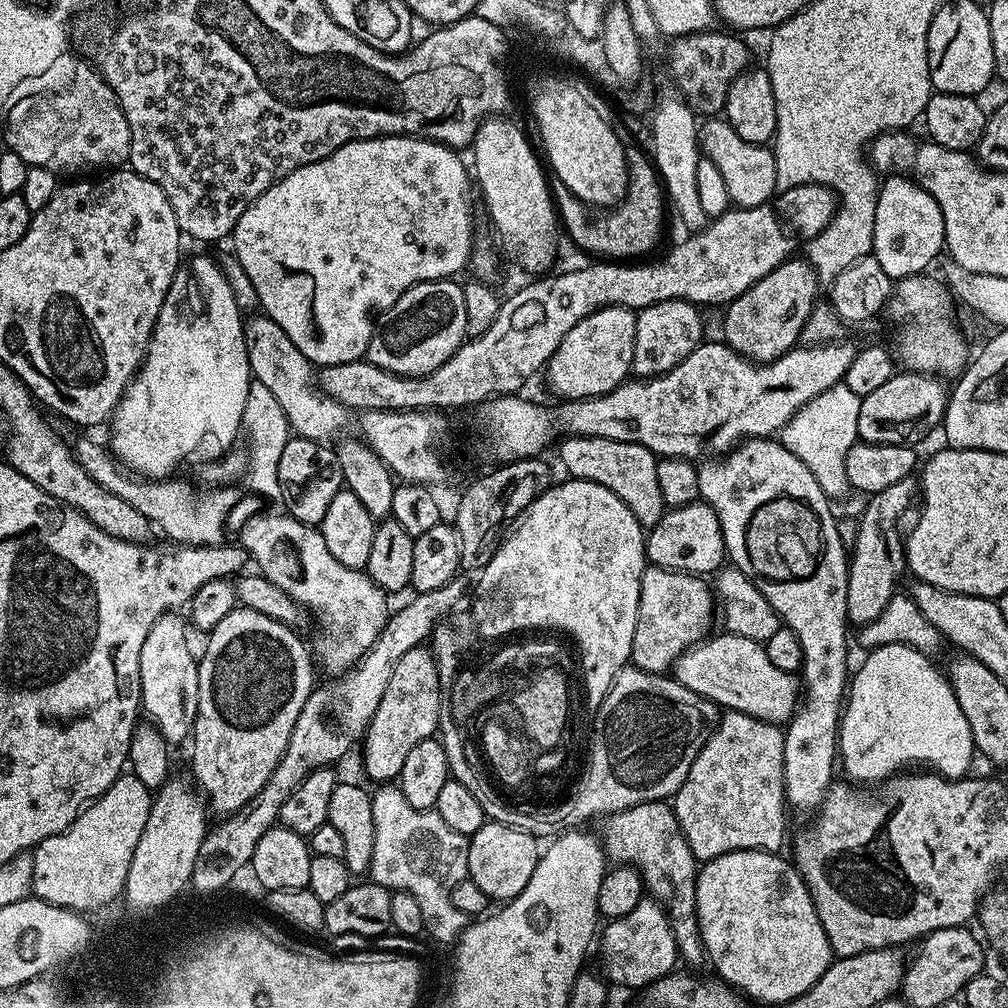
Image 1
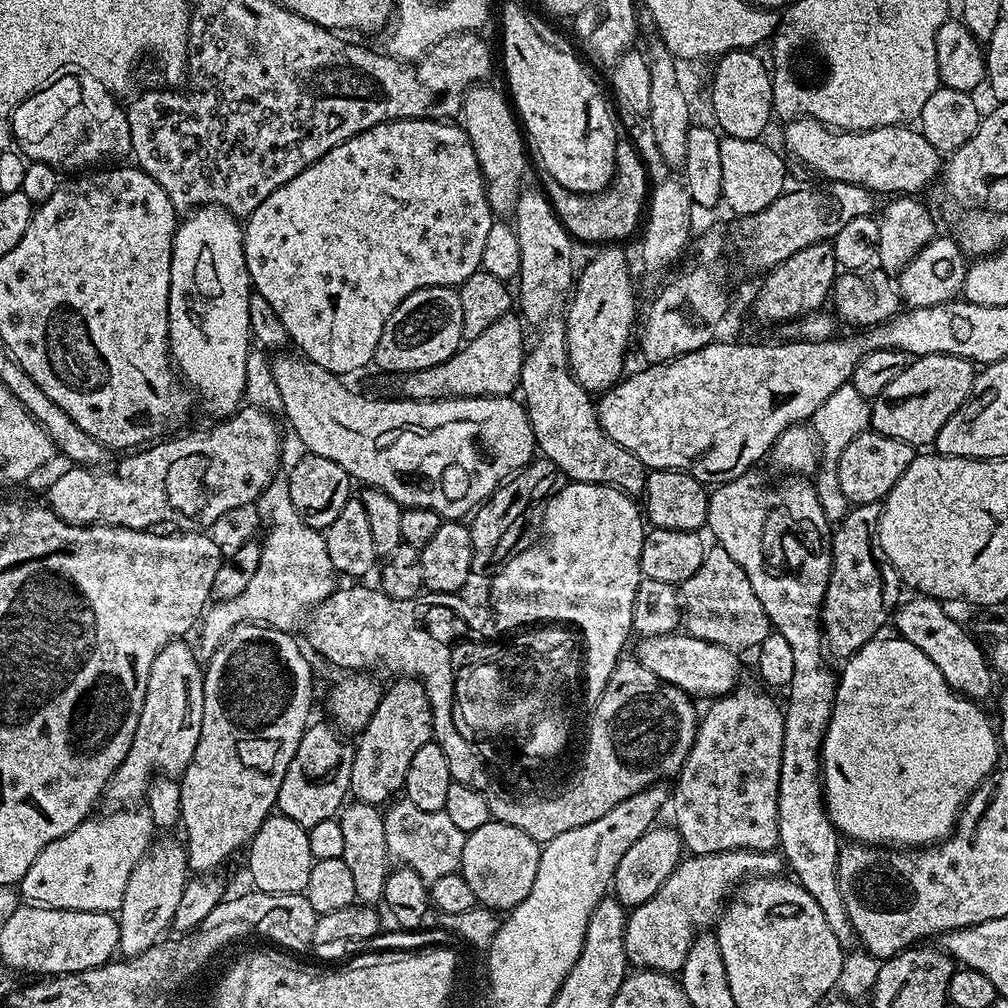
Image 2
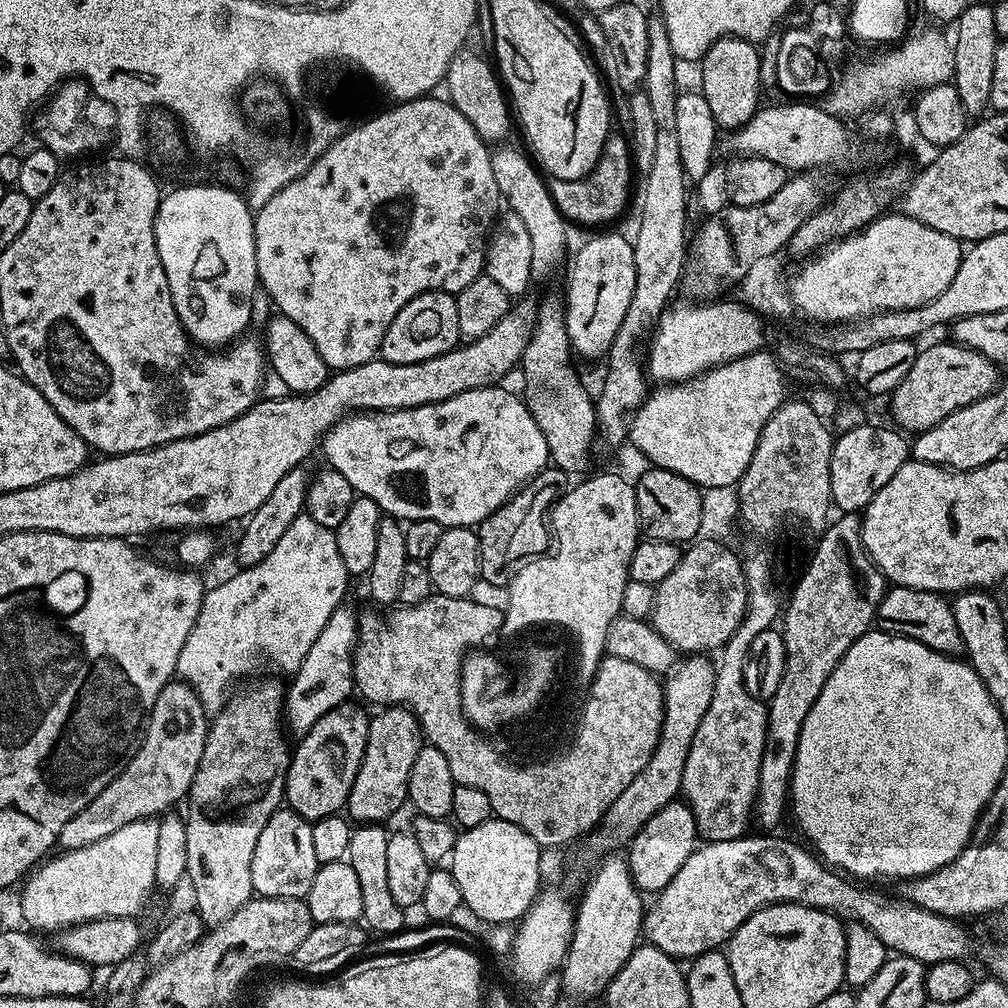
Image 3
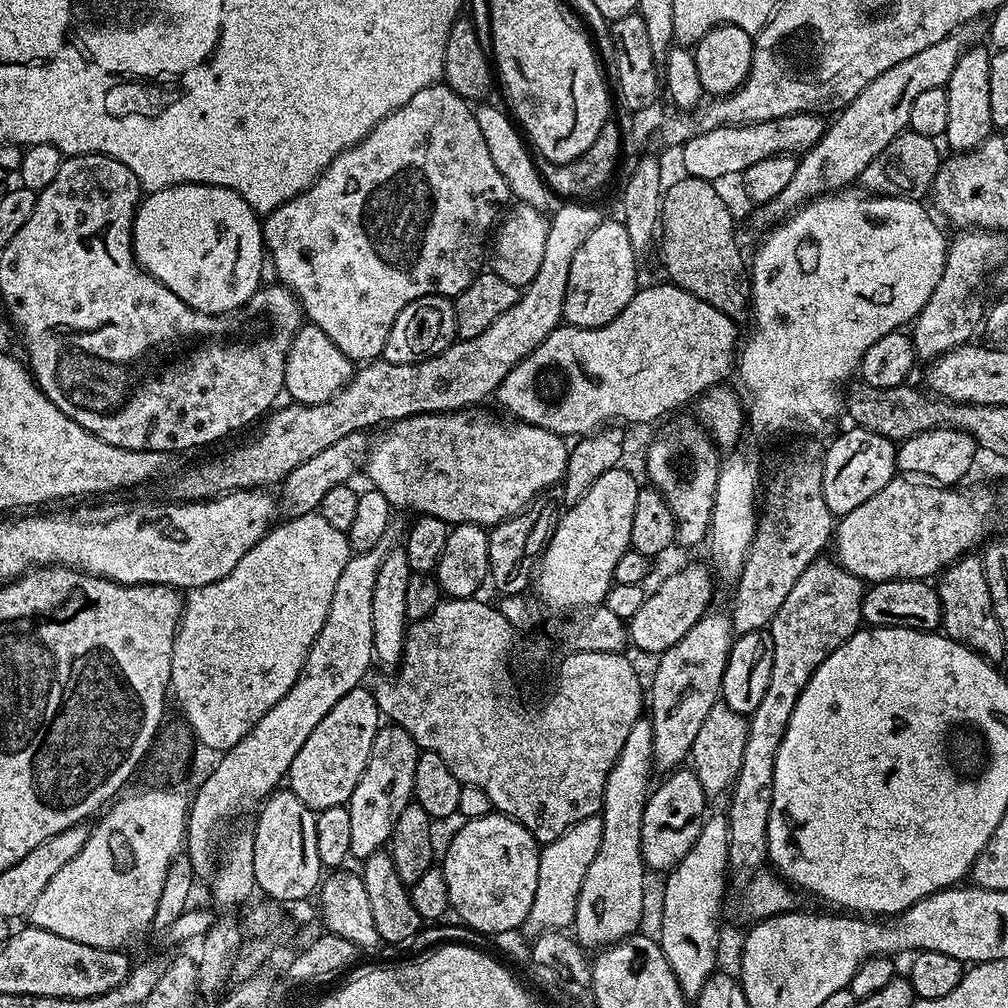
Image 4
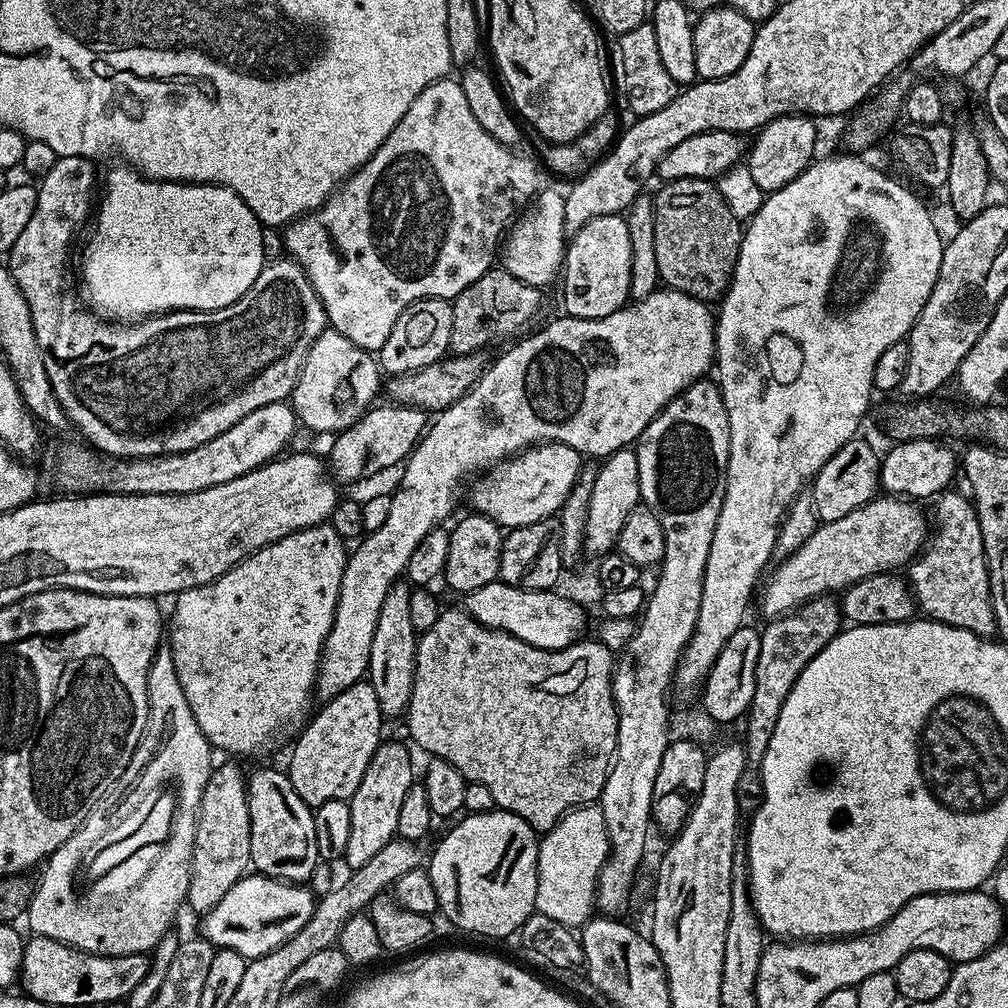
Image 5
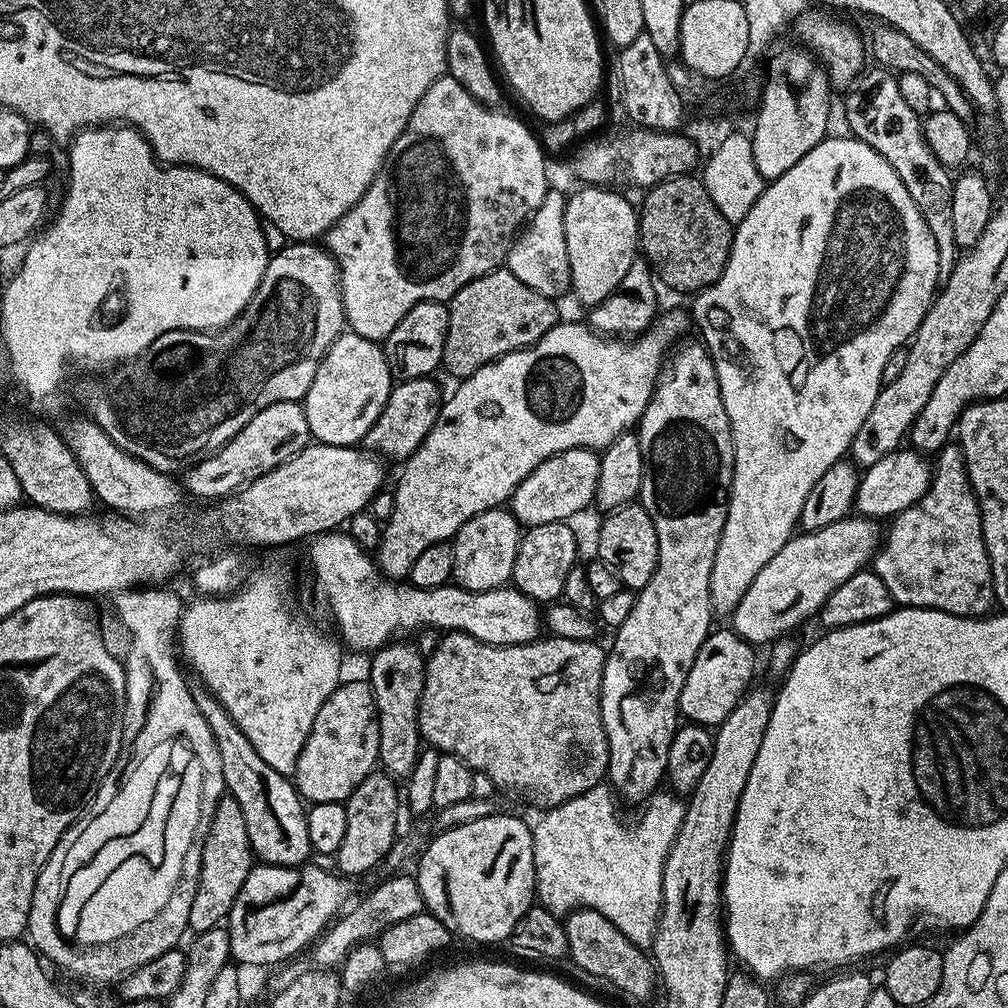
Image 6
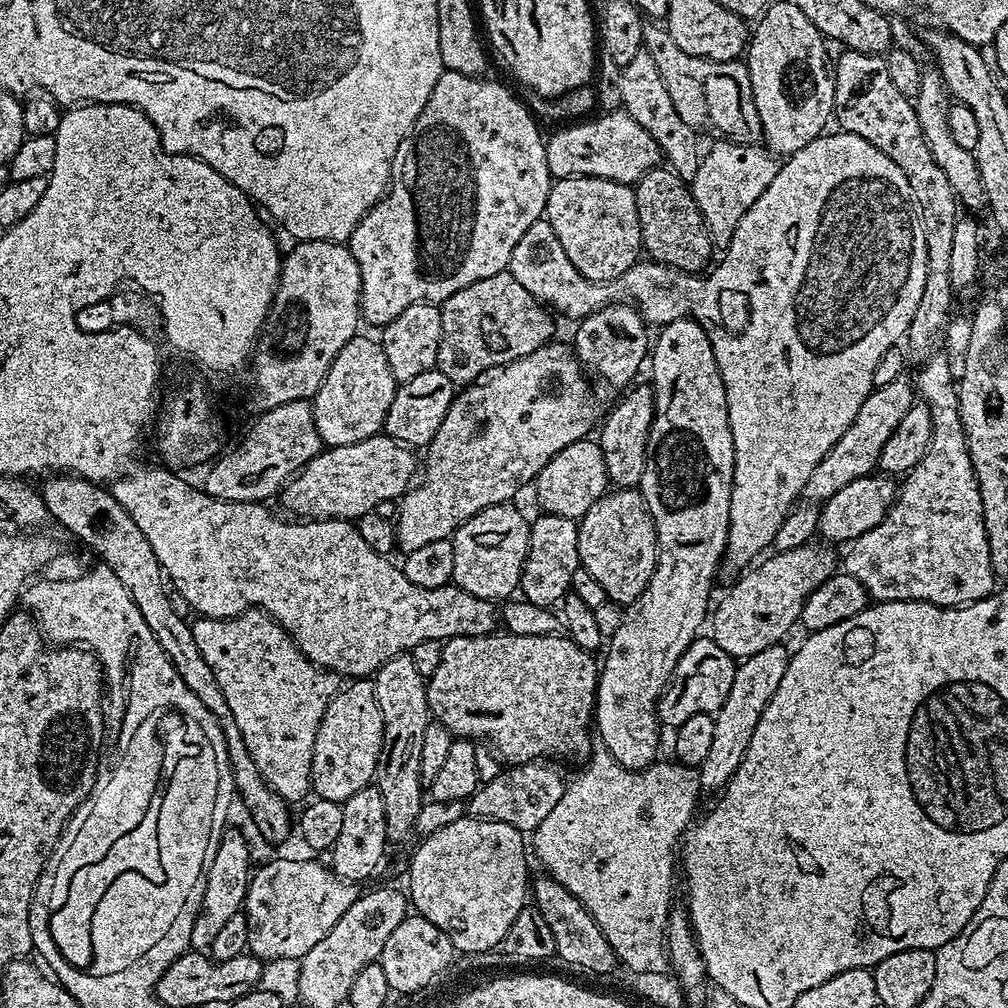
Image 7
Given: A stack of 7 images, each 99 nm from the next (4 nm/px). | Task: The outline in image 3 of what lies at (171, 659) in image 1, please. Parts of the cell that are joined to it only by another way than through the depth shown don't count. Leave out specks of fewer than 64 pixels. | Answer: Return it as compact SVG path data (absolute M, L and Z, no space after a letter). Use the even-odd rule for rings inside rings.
M170 682L165 686L154 702L152 712L148 716L148 723L144 725L140 748L132 755L128 765L112 779L110 786L106 786L106 790L102 790L102 794L94 798L94 802L78 810L78 814L74 814L74 818L70 818L66 826L62 826L59 847L65 852L85 848L94 842L102 842L102 838L110 838L114 830L130 822L150 820L175 809L177 807L175 804L187 797L190 786L194 782L194 774L198 774L198 762L202 762L202 750L206 746L209 723L209 713L204 711L198 694L194 694L190 685L183 682Z

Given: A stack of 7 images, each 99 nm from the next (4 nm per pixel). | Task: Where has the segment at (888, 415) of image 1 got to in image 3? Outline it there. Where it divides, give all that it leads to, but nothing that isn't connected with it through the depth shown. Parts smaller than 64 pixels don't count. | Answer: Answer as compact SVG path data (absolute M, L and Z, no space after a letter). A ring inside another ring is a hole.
M955 342L947 343L932 344L925 352L923 349L917 355L910 374L906 374L906 378L902 378L900 385L890 393L892 416L896 419L894 424L897 429L911 434L926 433L942 422L942 418L954 414L954 410L970 406L996 391L996 363L978 350Z

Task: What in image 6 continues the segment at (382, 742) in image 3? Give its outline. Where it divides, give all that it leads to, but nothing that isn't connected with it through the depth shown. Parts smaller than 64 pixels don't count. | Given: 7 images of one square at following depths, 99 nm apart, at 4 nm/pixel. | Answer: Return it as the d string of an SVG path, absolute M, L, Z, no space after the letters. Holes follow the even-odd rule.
M373 770L348 796L346 810L346 838L334 857L335 867L345 877L360 876L376 863L383 861L398 835L396 815L402 812L402 792L396 789L397 781L383 770Z

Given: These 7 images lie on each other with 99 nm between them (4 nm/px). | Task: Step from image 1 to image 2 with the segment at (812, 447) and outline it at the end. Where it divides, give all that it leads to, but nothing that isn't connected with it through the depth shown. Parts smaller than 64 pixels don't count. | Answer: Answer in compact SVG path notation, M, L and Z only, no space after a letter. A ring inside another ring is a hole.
M851 382L834 390L834 394L830 394L830 398L826 398L826 402L822 402L822 406L818 406L816 415L810 421L810 427L816 434L816 443L819 444L820 454L823 457L822 463L815 473L814 483L818 502L822 502L822 514L826 514L829 522L843 520L850 511L846 494L842 494L842 486L838 486L838 474L836 473L836 467L842 458L842 450L846 450L846 446L850 446L850 442L854 442L854 438L858 438L858 434L869 431L871 423L872 405L869 397L858 394L858 390L854 390Z

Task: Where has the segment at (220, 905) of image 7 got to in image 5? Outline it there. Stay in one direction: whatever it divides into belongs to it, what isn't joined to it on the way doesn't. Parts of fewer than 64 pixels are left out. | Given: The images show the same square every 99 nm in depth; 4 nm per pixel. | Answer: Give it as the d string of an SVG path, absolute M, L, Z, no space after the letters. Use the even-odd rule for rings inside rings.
M232 764L213 767L212 777L202 790L196 816L187 907L192 907L197 914L214 910L214 906L218 906L218 902L222 902L224 895L230 891L230 886L246 875L251 863L250 810L245 773L240 773Z

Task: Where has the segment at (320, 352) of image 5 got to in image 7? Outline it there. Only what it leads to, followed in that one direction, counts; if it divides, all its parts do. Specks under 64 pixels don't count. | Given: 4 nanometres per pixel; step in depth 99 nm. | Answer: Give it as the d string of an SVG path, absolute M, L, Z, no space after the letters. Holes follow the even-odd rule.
M364 334L350 338L350 342L338 350L338 358L334 358L322 386L310 401L321 445L350 446L377 435L383 429L397 387L390 362L386 362L383 343Z

